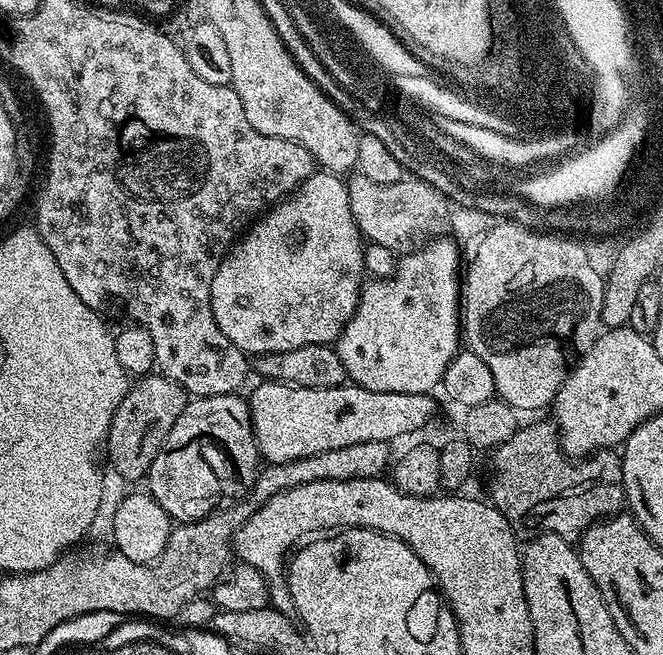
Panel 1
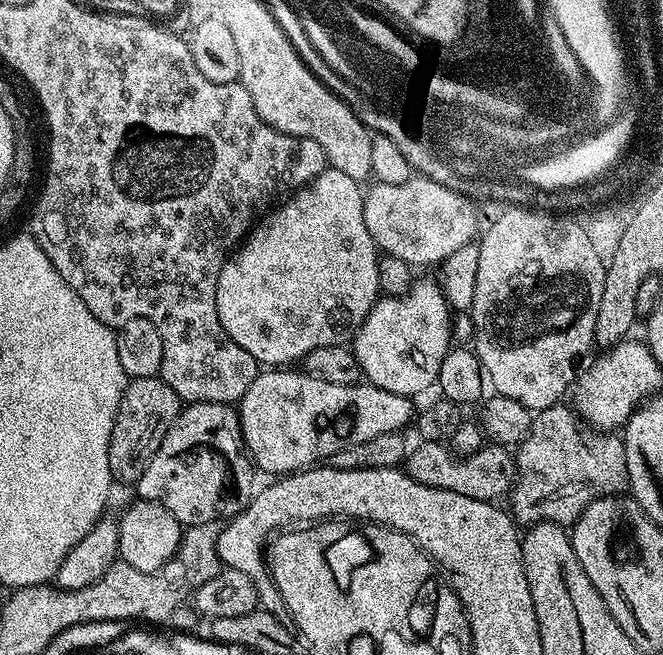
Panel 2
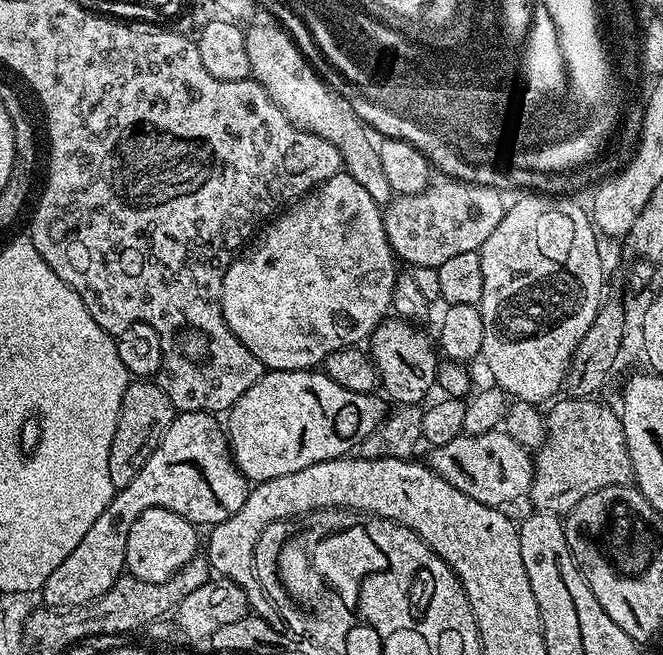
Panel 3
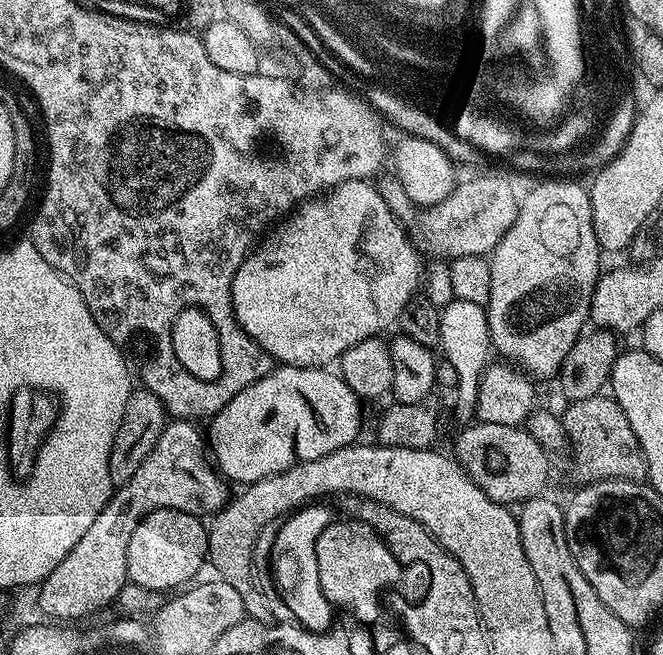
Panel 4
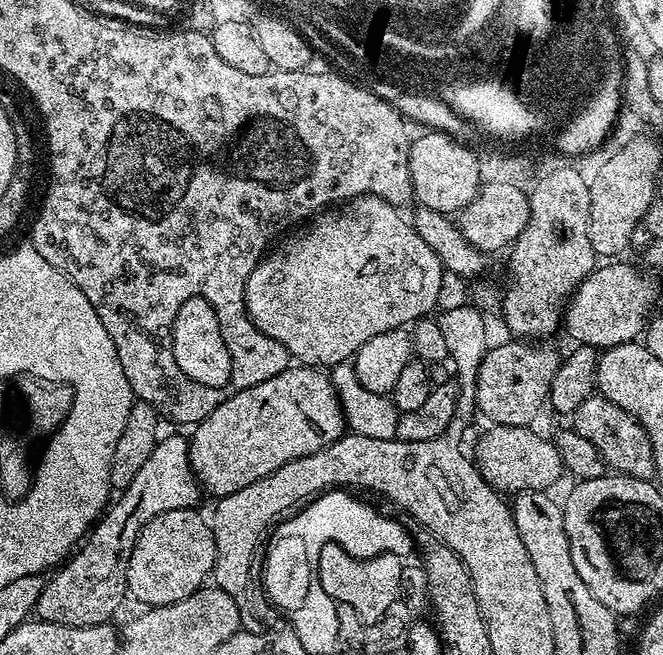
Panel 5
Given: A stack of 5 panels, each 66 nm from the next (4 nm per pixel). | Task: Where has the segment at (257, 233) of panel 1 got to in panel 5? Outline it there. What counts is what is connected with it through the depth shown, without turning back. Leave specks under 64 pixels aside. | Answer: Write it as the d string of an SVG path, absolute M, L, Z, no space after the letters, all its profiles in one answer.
M355 196L311 217L296 230L301 232L285 235L257 262L246 282L244 301L254 326L280 342L293 361L304 366L331 366L351 361L370 338L427 317L440 300L446 271L438 254L418 236L409 217L400 212L397 205L377 196Z

